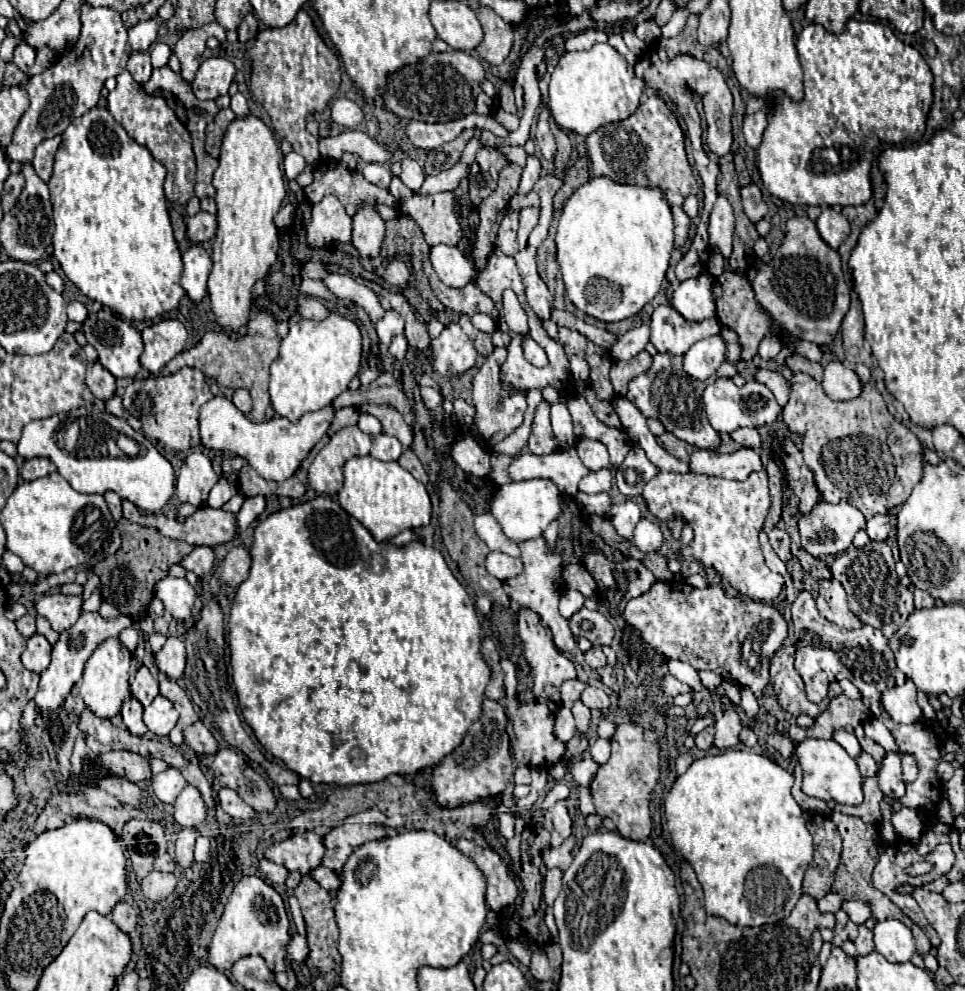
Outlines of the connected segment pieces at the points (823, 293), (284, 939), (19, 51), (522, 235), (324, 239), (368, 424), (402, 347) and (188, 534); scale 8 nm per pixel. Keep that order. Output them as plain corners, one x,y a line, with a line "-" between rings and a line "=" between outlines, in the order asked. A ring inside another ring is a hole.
796,216
786,222
784,246
778,248
776,256
768,264
762,264
756,270
752,288
756,302
776,322
780,322
790,334
818,346
832,342
850,308
850,294
844,282
840,256
820,240
816,224
808,216
=
244,876
236,884
224,908
224,914
218,922
218,928
214,932
212,946
208,952
208,962
218,970
228,972
236,960
250,954
258,954
266,960
272,972
290,970
288,962
284,960
286,944
290,940
288,928
290,928
290,922
286,916
282,896
272,886
268,886
260,876
=
20,42
18,46
16,46
16,50
14,50
14,64
24,72
24,74
28,74
28,70
32,68
32,64
34,64
34,58
36,58
36,52
26,44
26,42
=
524,208
520,212
520,224
518,224
518,248
524,250
530,232
538,224
538,208
=
324,196
324,200
312,208
312,220
308,224
308,244
310,246
320,248
328,242
350,242
350,232
352,232
352,218
344,212
336,196
=
362,414
362,416
360,416
360,420
358,420
358,428
360,428
362,432
370,434
370,436
378,436
378,434
382,434
382,424
380,424
380,420
374,418
374,416
370,416
370,414
=
398,334
392,338
392,344
388,348
390,356
396,358
398,362
402,362
406,358
406,350
408,350
408,342
406,342
406,336
404,334
=
124,500
122,502
122,512
124,512
124,518
134,522
134,524
144,524
144,526
152,526
156,530
160,530
164,536
168,538
178,538
178,540
184,540
192,546
218,546
218,544
228,544
236,538
238,534
238,526
236,526
236,514
234,512
224,512
224,510
212,510
212,508
200,508
196,514
192,514
186,522
178,522
178,520
172,520
172,518
166,518
164,514
142,514
132,502

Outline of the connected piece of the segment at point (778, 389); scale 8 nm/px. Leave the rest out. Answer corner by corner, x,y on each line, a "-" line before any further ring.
766,372
766,374
758,376
756,380
766,384
774,392
774,396
776,396
780,406
784,406
788,402
788,384
786,384
786,380
778,372

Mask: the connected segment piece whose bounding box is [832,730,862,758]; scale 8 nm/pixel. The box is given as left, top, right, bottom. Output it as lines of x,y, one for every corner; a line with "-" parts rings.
836,730
832,736
834,736
834,740
836,740
852,758
858,758
858,754
862,752
862,748
860,748
860,744
858,744
858,740
856,740
854,734
844,732
844,730

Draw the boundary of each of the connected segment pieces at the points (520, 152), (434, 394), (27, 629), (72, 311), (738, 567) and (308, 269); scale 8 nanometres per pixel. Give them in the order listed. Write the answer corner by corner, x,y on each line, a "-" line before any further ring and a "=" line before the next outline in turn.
500,144
498,148
500,148
500,152
504,152
504,156
508,156
510,162
514,162
514,164
518,164
518,166
524,166
524,162
526,162
524,148
510,146
510,144
=
422,386
422,388
420,388
420,396
422,396
422,402
424,402
424,406
426,406
428,410
436,408
436,406
442,402
442,396
440,396
440,392
438,392
436,388
=
24,614
22,618
18,618
18,620
16,620
16,626
18,626
18,630
20,630
20,634
22,634
24,638
30,638
30,636
36,632
34,616
30,616
30,614
=
70,302
68,304
68,320
74,320
74,322
78,322
78,324
82,324
84,320
86,320
86,306
84,304
80,304
80,302
=
766,470
752,472
744,482
700,474
658,472
644,486
642,496
658,520
666,522
668,516
678,514
692,526
694,540
682,550
684,560
702,560
704,566
712,566
732,584
732,588
752,600
770,602
780,594
784,580
780,574
768,570
758,542
758,534
771,505
=
306,262
302,266
302,278
316,278
316,280
324,280
328,276
328,270
322,262

